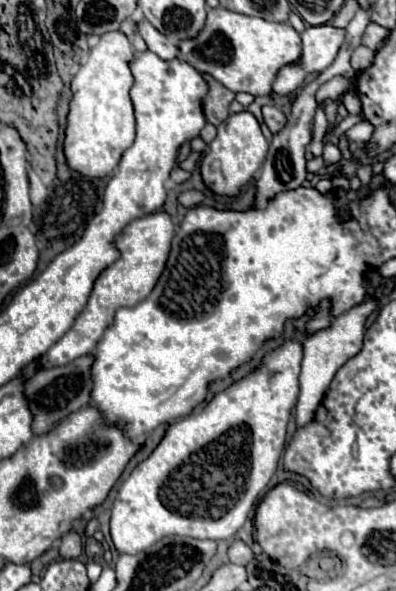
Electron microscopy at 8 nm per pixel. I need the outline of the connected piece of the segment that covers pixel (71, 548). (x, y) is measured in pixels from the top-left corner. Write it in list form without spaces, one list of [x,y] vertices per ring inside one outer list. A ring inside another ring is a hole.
[[[68,532],[60,542],[62,558],[78,558],[82,554],[82,536],[78,532]]]

